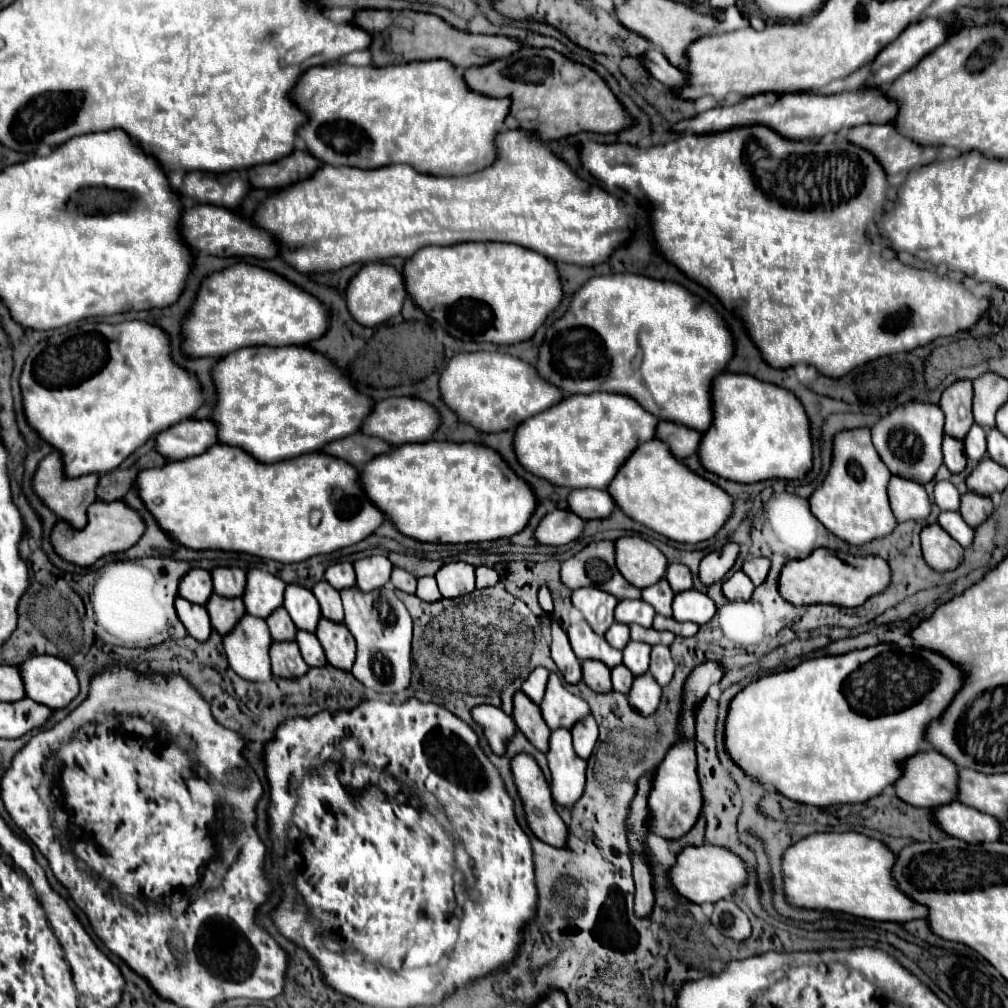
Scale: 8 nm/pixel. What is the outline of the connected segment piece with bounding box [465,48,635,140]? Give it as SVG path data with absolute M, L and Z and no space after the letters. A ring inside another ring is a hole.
M521 48L509 58L485 64L477 70L467 70L465 80L481 94L493 98L511 96L513 106L505 124L509 128L519 128L519 124L523 128L535 128L541 138L547 140L579 132L621 132L635 124L631 114L621 106L617 96L595 70L573 62L551 48ZM529 108L537 108L537 118L521 120L521 112Z

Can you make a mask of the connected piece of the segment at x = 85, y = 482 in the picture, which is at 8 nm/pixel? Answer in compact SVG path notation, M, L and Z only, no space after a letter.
M51 452L45 456L35 472L33 488L37 496L63 520L67 520L73 528L83 528L87 522L87 508L97 500L97 486L99 486L99 474L87 474L81 478L67 478L61 452Z

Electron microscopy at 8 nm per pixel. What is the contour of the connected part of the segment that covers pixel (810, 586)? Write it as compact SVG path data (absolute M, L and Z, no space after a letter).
M817 548L803 560L789 560L779 576L779 592L793 604L835 604L835 606L861 606L867 598L881 594L891 584L891 568L879 556L865 556L861 566L851 566L827 548Z

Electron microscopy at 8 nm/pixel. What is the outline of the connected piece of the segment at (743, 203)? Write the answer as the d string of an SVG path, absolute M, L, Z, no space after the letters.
M749 124L739 126L723 132L707 132L707 134L685 134L679 136L673 142L667 142L663 146L651 146L651 148L639 148L631 144L599 144L599 142L583 142L581 144L581 162L583 166L599 178L609 193L621 193L621 198L630 207L628 196L647 198L653 212L653 232L657 240L659 252L669 258L677 268L681 268L689 278L697 280L701 286L711 293L732 314L736 314L744 326L747 326L753 342L759 346L763 358L773 368L789 368L795 364L813 364L821 374L831 378L841 378L855 370L857 366L863 366L871 360L877 360L881 356L889 356L895 352L909 352L915 348L921 348L935 338L941 336L955 336L957 332L971 330L981 316L989 310L991 298L975 298L973 292L965 288L961 280L951 280L949 276L939 276L929 270L917 270L913 266L901 264L897 256L891 256L885 260L885 244L881 238L873 238L871 224L873 214L881 214L889 203L887 188L889 180L885 178L885 170L881 170L877 158L869 154L867 150L859 150L859 146L853 146L845 140L833 140L833 142L821 142L821 140L789 140L769 126L763 124Z

